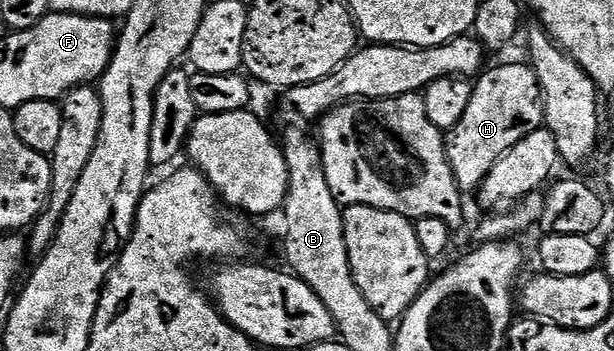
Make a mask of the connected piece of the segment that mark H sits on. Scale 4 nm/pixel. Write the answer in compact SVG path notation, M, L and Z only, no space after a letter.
M528 62L491 67L473 83L467 113L445 135L445 156L458 187L465 193L476 192L499 159L545 122L539 81Z

